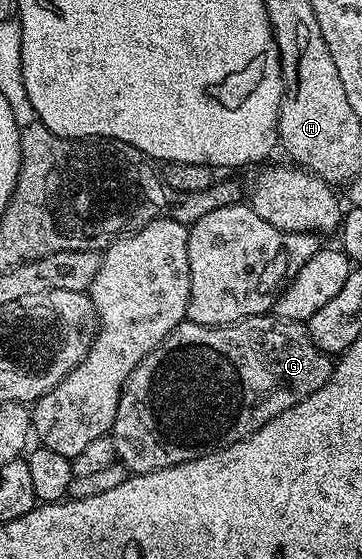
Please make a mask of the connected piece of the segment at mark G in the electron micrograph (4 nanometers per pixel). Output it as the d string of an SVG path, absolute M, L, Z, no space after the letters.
M271 312L254 314L252 318L242 318L239 322L231 322L227 326L202 326L196 322L184 320L179 323L178 328L169 332L169 336L161 340L157 348L153 348L143 357L141 364L137 364L137 368L131 374L131 379L125 384L121 392L121 400L117 404L117 416L109 431L109 436L115 445L115 457L131 474L144 474L145 472L157 472L161 468L169 468L177 464L185 464L189 460L197 460L203 454L211 454L214 450L225 448L237 440L245 440L250 434L257 432L257 428L273 420L273 416L293 408L293 404L317 392L317 388L321 388L321 384L329 380L332 365L333 362L329 355L324 350L318 350L315 347L313 340L307 335L307 327L304 323L290 322Z

